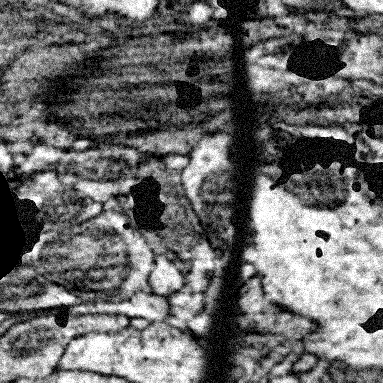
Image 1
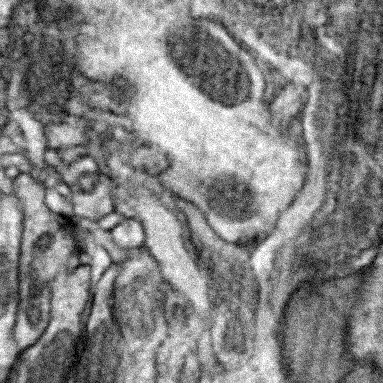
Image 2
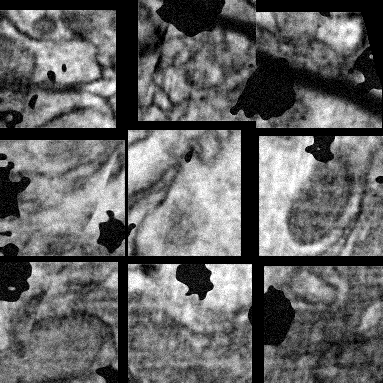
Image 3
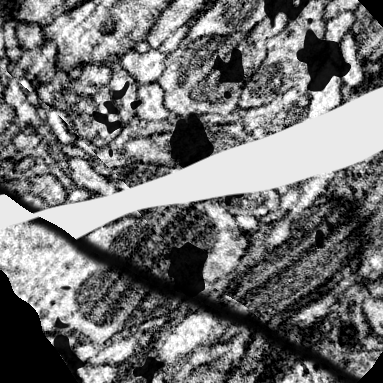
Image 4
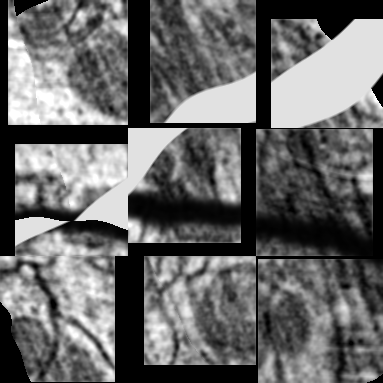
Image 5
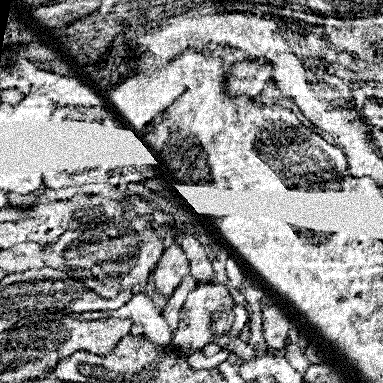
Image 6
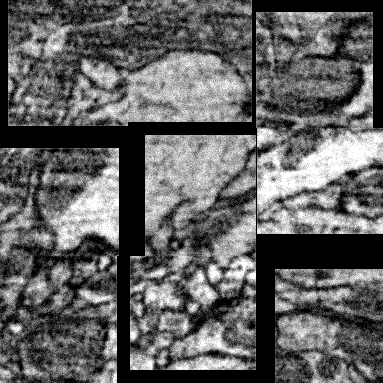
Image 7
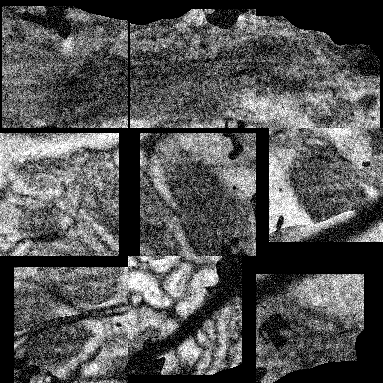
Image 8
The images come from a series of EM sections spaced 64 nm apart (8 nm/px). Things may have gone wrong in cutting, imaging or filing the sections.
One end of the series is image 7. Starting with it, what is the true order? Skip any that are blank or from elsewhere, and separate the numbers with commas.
7, 3, 2, 6, 8, 4, 1, 5

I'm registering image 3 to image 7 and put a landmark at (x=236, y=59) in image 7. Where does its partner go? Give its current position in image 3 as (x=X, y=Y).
(x=167, y=320)

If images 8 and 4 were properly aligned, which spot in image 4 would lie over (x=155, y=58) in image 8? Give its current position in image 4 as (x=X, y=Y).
(x=302, y=305)

